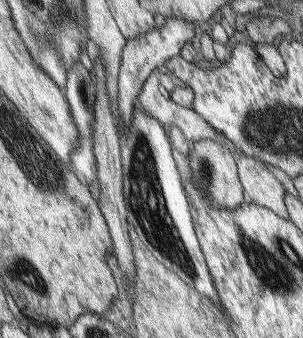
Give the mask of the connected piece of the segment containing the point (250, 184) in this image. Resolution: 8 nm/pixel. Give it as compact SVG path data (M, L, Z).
M242 155L235 157L238 180L243 193L251 203L266 207L274 214L287 218L287 210L283 203L285 190L280 186L263 163L255 158Z

